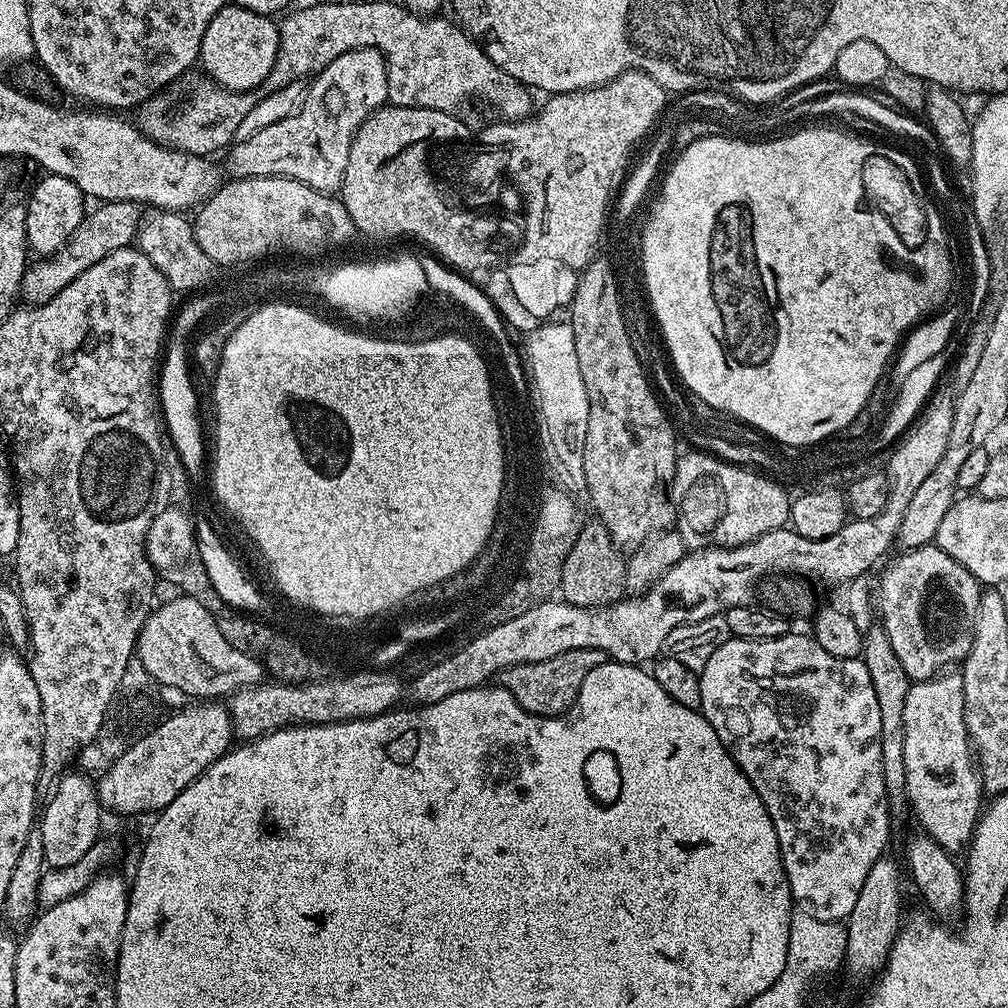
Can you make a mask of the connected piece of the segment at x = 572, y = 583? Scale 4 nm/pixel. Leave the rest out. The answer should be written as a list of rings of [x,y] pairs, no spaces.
[[[588,522],[580,528],[577,540],[570,546],[570,552],[566,555],[566,562],[561,568],[558,592],[567,604],[583,608],[601,608],[603,604],[613,604],[615,600],[621,599],[625,595],[626,574],[625,553],[616,547],[616,543],[612,541],[606,530],[606,526],[599,522],[593,522],[593,524]]]

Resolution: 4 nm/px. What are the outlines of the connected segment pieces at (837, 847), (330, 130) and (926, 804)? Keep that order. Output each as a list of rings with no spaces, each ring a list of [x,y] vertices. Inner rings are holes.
[[[789,634],[779,636],[778,638],[770,638],[769,640],[741,640],[739,638],[729,638],[722,646],[718,646],[718,650],[714,650],[714,654],[710,654],[710,662],[706,662],[706,666],[699,674],[700,685],[702,686],[702,702],[700,703],[699,711],[703,712],[704,717],[710,722],[710,726],[714,726],[718,738],[724,743],[726,750],[731,754],[734,758],[734,762],[742,770],[742,774],[746,774],[746,778],[750,782],[750,786],[754,786],[758,798],[762,798],[762,802],[774,822],[774,830],[778,834],[780,857],[784,863],[786,878],[788,879],[788,885],[792,891],[793,901],[800,902],[800,900],[805,900],[806,903],[812,904],[808,905],[810,906],[810,911],[812,915],[820,920],[830,920],[833,922],[847,921],[849,914],[854,910],[855,904],[858,903],[858,890],[862,890],[862,882],[866,882],[866,874],[870,874],[870,866],[874,866],[874,862],[877,858],[885,855],[887,848],[884,847],[888,844],[888,824],[890,825],[888,791],[886,790],[886,782],[882,778],[882,713],[878,710],[878,694],[874,694],[874,682],[870,682],[870,670],[866,670],[863,659],[847,660],[846,658],[834,658],[834,654],[826,654],[826,650],[822,650],[822,646],[818,646],[818,642],[813,640],[811,635],[804,634],[804,636],[795,636],[795,634]]]
[[[355,48],[346,54],[342,54],[338,58],[334,58],[334,62],[330,62],[330,66],[326,66],[321,72],[315,73],[314,79],[307,85],[304,93],[304,104],[300,110],[288,118],[283,118],[280,122],[274,122],[273,125],[260,129],[253,137],[246,138],[245,141],[235,142],[227,149],[228,168],[226,164],[226,172],[229,177],[239,178],[242,176],[285,176],[291,180],[302,182],[306,186],[310,186],[319,192],[327,192],[329,194],[339,193],[342,182],[346,178],[346,162],[350,162],[350,146],[354,142],[354,138],[358,134],[358,130],[362,126],[362,122],[366,122],[366,118],[377,108],[388,104],[388,83],[386,82],[386,62],[384,55],[373,48]]]
[[[945,670],[939,676],[931,676],[929,680],[918,680],[908,685],[906,694],[906,710],[902,714],[902,722],[906,730],[906,792],[911,813],[915,816],[919,827],[930,838],[938,842],[948,852],[963,853],[976,831],[976,821],[982,815],[982,785],[978,771],[978,761],[974,755],[971,740],[966,730],[966,714],[964,713],[964,678],[959,671]]]

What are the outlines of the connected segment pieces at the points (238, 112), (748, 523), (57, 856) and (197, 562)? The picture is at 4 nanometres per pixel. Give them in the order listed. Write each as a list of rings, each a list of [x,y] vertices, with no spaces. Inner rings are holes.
[[[207,86],[200,88],[192,96],[192,101],[181,112],[171,112],[163,95],[157,94],[139,109],[138,127],[146,136],[151,136],[159,144],[170,148],[180,148],[190,154],[211,157],[212,152],[223,153],[234,141],[235,131],[241,125],[242,118],[254,108],[261,93],[232,92],[229,88]]]
[[[688,450],[676,462],[670,499],[676,510],[675,527],[685,549],[737,548],[789,523],[789,489],[779,479],[751,467],[719,460],[701,450]]]
[[[69,770],[55,781],[51,789],[52,797],[48,805],[43,805],[42,817],[38,826],[42,834],[42,846],[44,847],[44,863],[49,869],[74,866],[90,846],[101,839],[100,812],[102,805],[95,783],[88,781],[89,777],[80,770]]]
[[[165,506],[156,513],[154,522],[150,522],[150,530],[144,545],[146,546],[146,554],[148,561],[152,564],[152,568],[156,571],[157,577],[166,579],[179,585],[179,589],[183,595],[194,598],[194,602],[202,602],[204,600],[212,600],[212,596],[219,596],[218,591],[210,582],[210,574],[203,565],[202,554],[199,553],[199,542],[196,540],[196,525],[191,515],[187,516],[180,508],[172,508],[173,506]]]

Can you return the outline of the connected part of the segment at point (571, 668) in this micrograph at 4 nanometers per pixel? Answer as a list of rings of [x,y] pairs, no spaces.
[[[566,650],[566,654],[558,654],[558,658],[546,658],[546,662],[510,666],[500,672],[498,684],[514,694],[518,706],[535,716],[563,716],[578,698],[586,674],[590,674],[594,666],[607,663],[608,654],[602,650]]]

